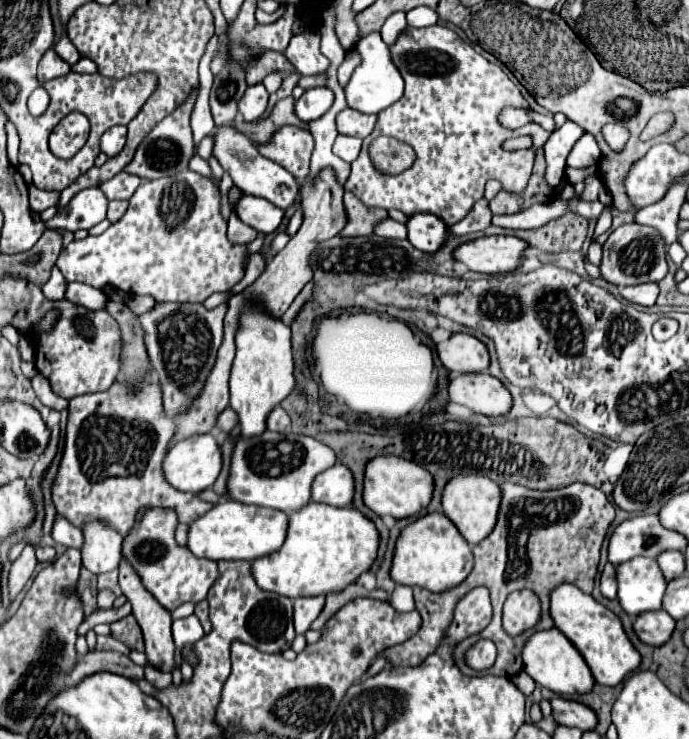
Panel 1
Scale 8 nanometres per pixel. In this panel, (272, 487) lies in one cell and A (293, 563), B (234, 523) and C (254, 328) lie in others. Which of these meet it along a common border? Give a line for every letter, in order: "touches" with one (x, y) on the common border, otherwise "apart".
A: touches (300, 509)
B: touches (258, 505)
C: touches (253, 437)

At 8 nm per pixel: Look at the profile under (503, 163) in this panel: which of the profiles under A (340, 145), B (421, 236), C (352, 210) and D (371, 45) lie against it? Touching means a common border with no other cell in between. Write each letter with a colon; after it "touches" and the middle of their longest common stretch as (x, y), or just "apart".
A: touches (359, 151)
B: touches (433, 214)
C: touches (363, 203)
D: touches (402, 79)

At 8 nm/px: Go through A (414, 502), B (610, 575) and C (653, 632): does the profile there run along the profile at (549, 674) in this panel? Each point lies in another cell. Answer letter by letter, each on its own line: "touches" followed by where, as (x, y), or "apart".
A: apart
B: apart
C: apart

